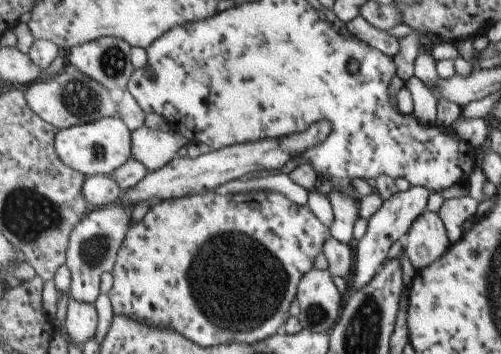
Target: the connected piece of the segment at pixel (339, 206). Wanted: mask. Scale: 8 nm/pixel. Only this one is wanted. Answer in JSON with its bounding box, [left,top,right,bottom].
[328,191,361,245]

